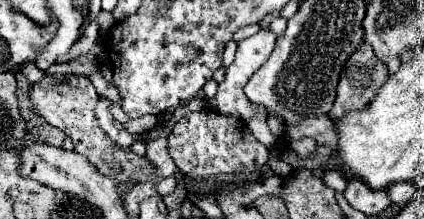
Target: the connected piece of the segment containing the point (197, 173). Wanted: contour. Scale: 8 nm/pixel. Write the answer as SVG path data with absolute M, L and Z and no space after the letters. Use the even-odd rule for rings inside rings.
M199 110L185 114L167 136L167 146L181 174L197 180L217 174L245 174L255 168L261 168L269 160L267 148L247 130L243 120L217 114L215 110ZM239 134L243 134L241 140Z

